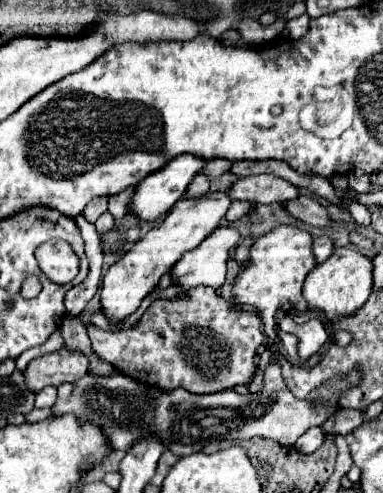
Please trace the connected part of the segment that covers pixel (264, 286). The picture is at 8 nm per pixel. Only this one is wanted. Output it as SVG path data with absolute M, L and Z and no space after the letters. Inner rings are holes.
M277 226L273 232L261 236L251 246L249 260L241 266L235 284L233 284L233 304L239 306L253 306L257 314L263 320L263 330L269 338L275 338L275 332L271 332L271 326L275 324L275 312L281 308L281 304L289 302L297 312L305 312L305 298L301 294L305 276L315 268L313 254L311 254L311 242L313 238L295 228L295 226Z

